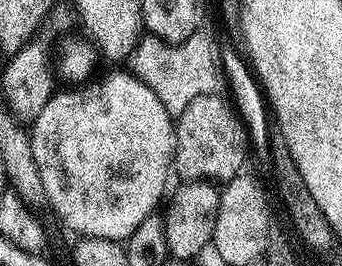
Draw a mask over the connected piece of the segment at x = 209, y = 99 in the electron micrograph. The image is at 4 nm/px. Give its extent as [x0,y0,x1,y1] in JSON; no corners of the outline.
[172,94,246,182]

